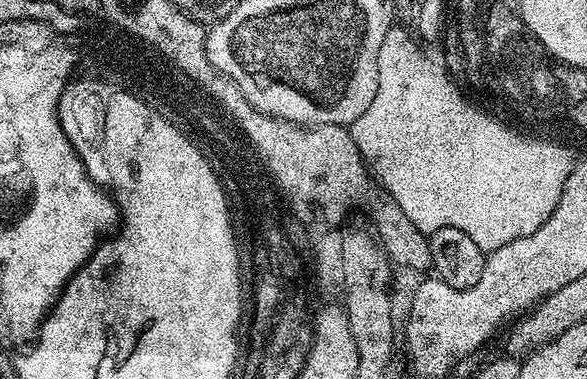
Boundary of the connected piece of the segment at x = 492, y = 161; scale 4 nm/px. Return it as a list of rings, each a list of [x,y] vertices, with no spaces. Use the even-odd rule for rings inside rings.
[[[394,24],[386,32],[386,40],[382,40],[382,48],[378,48],[378,92],[374,92],[374,100],[370,100],[370,108],[366,108],[366,112],[362,112],[362,116],[358,116],[358,120],[354,120],[350,127],[354,144],[360,150],[365,163],[375,177],[376,174],[380,177],[379,185],[390,189],[396,194],[396,198],[400,198],[400,205],[408,212],[409,218],[412,218],[418,226],[423,226],[426,235],[439,229],[456,228],[470,236],[474,244],[483,252],[497,250],[522,236],[530,236],[530,232],[542,228],[542,224],[551,216],[558,204],[556,197],[560,193],[560,184],[568,172],[568,154],[565,154],[564,150],[557,149],[556,146],[533,145],[532,142],[521,141],[520,137],[515,137],[513,134],[504,134],[504,130],[500,130],[496,122],[488,122],[488,118],[480,118],[480,114],[476,114],[464,104],[462,100],[464,90],[453,82],[447,70],[437,59],[435,62],[420,51],[421,43],[414,37],[413,31],[408,30],[403,30],[400,24]],[[496,158],[520,158],[520,166],[496,166]]]

